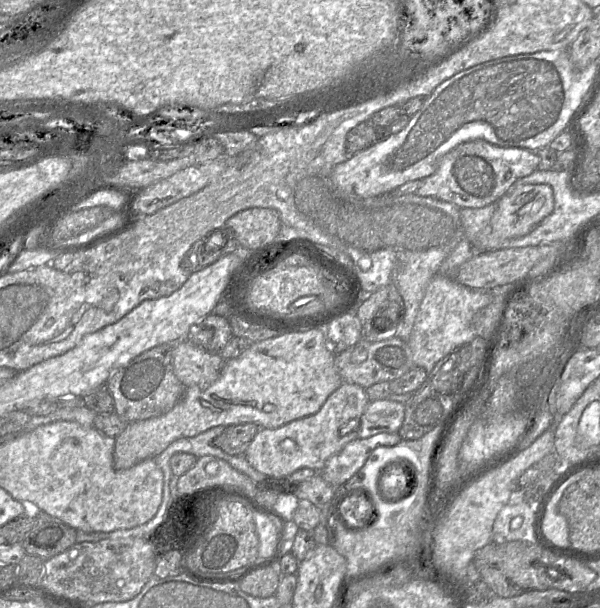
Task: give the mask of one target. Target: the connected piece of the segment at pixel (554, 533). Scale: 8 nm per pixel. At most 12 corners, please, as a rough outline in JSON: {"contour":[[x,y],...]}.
{"contour":[[565,488],[547,504],[542,522],[545,538],[569,546],[569,528],[559,510]]}

